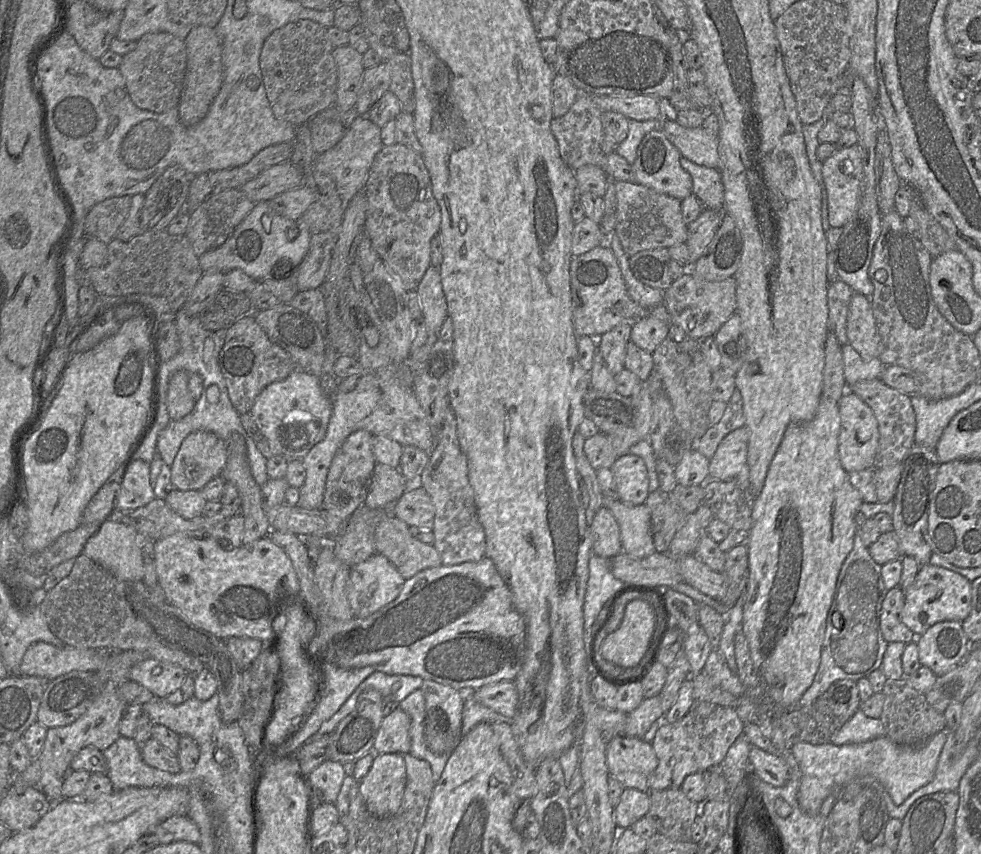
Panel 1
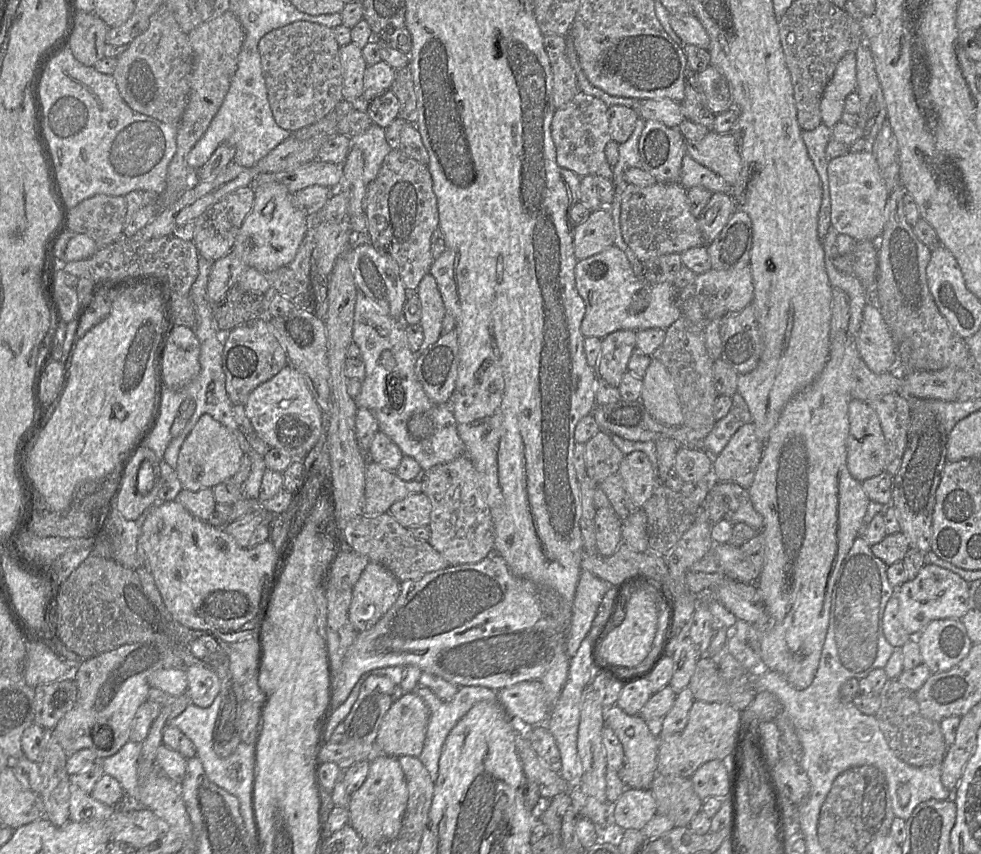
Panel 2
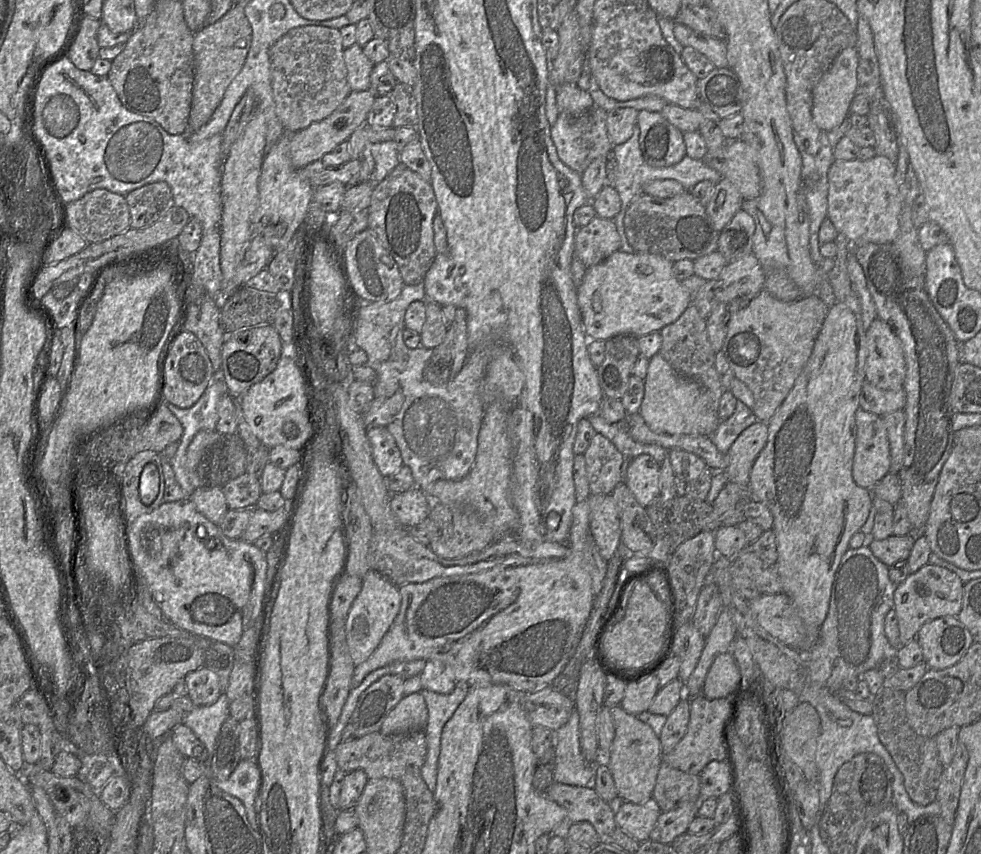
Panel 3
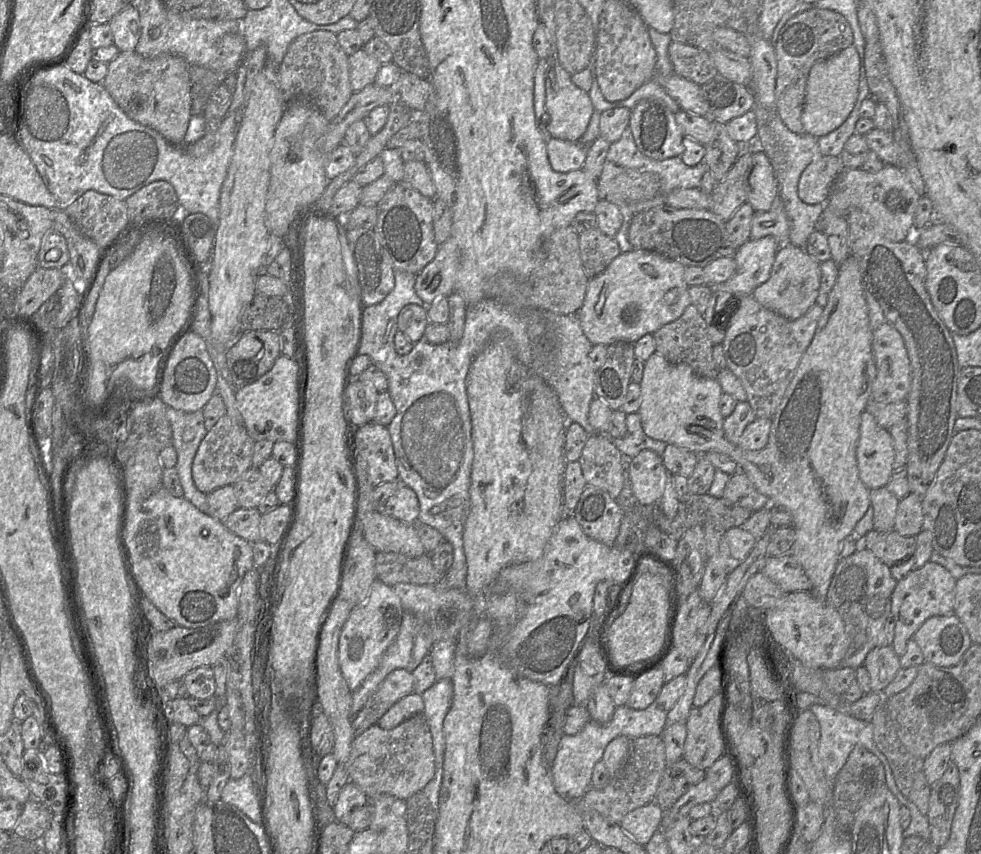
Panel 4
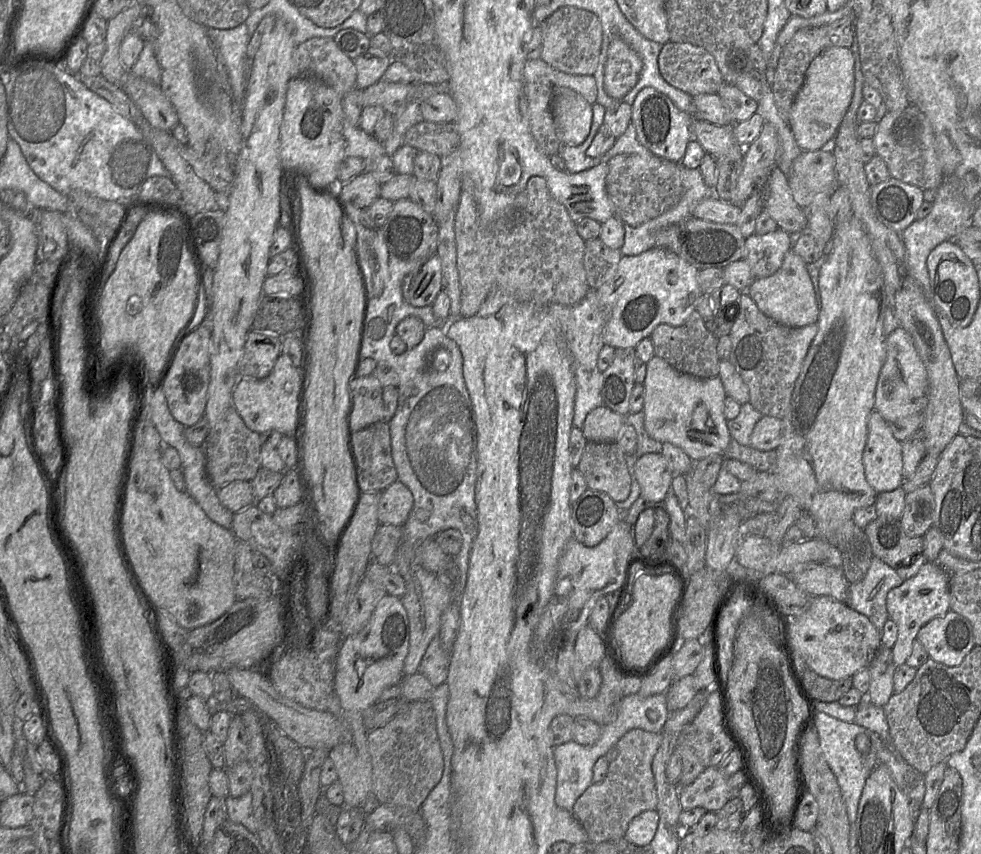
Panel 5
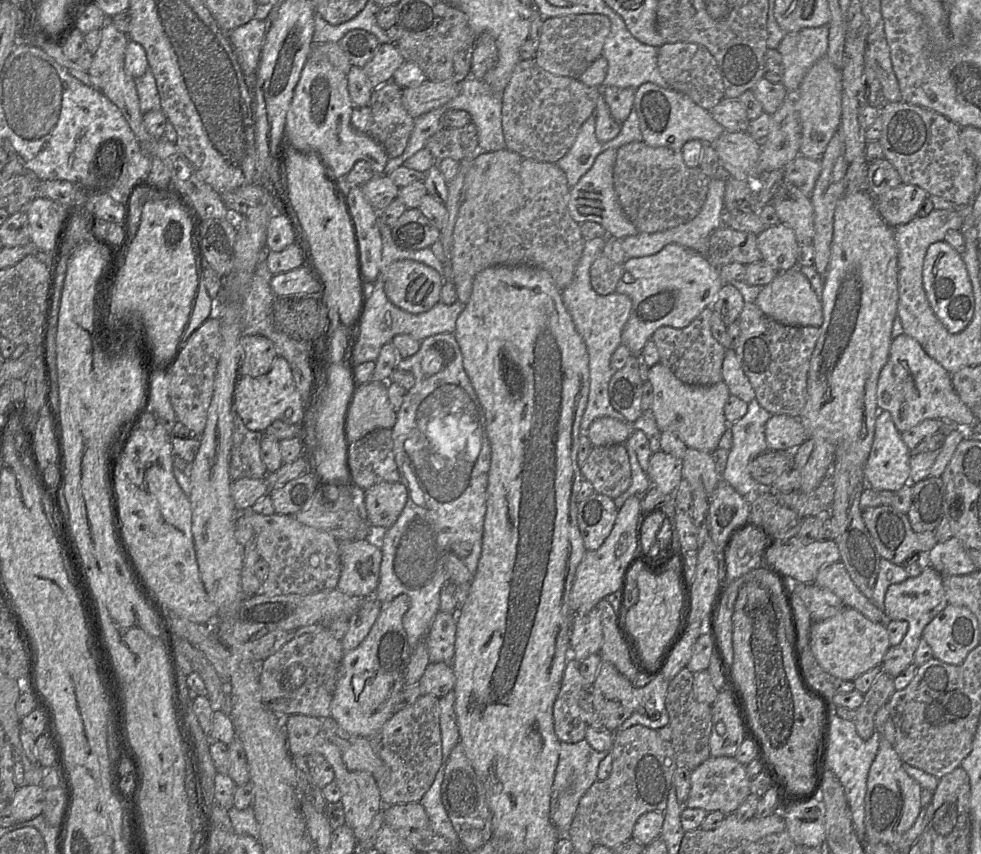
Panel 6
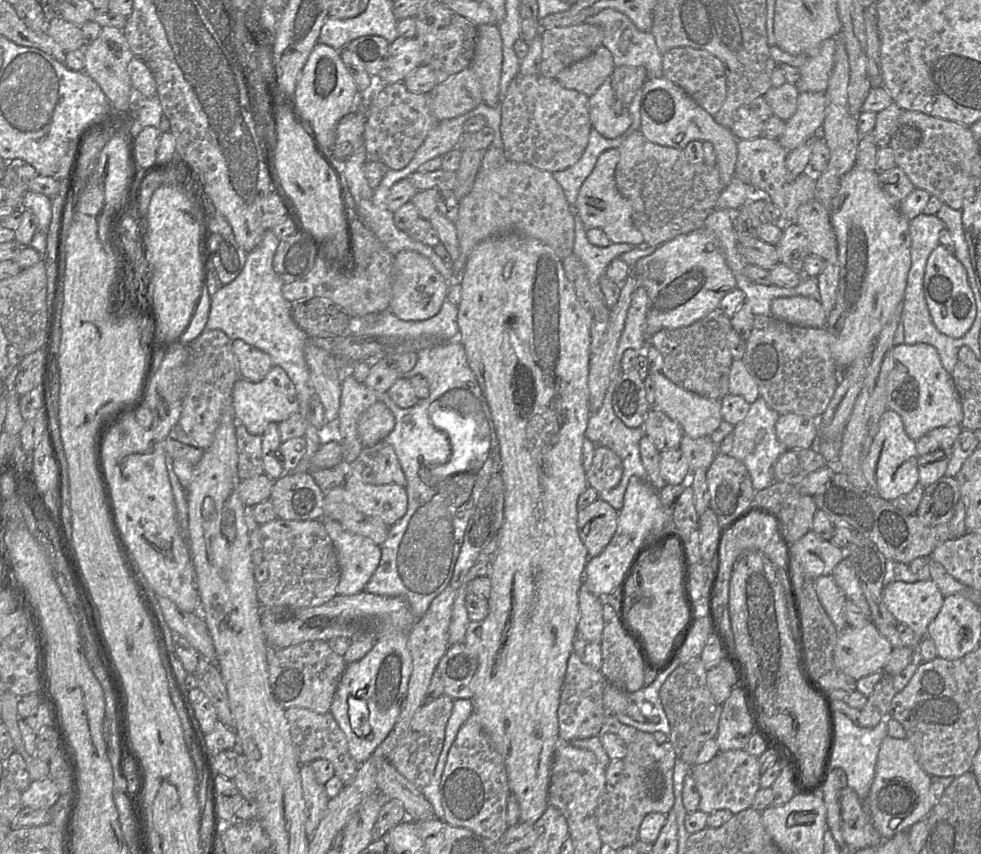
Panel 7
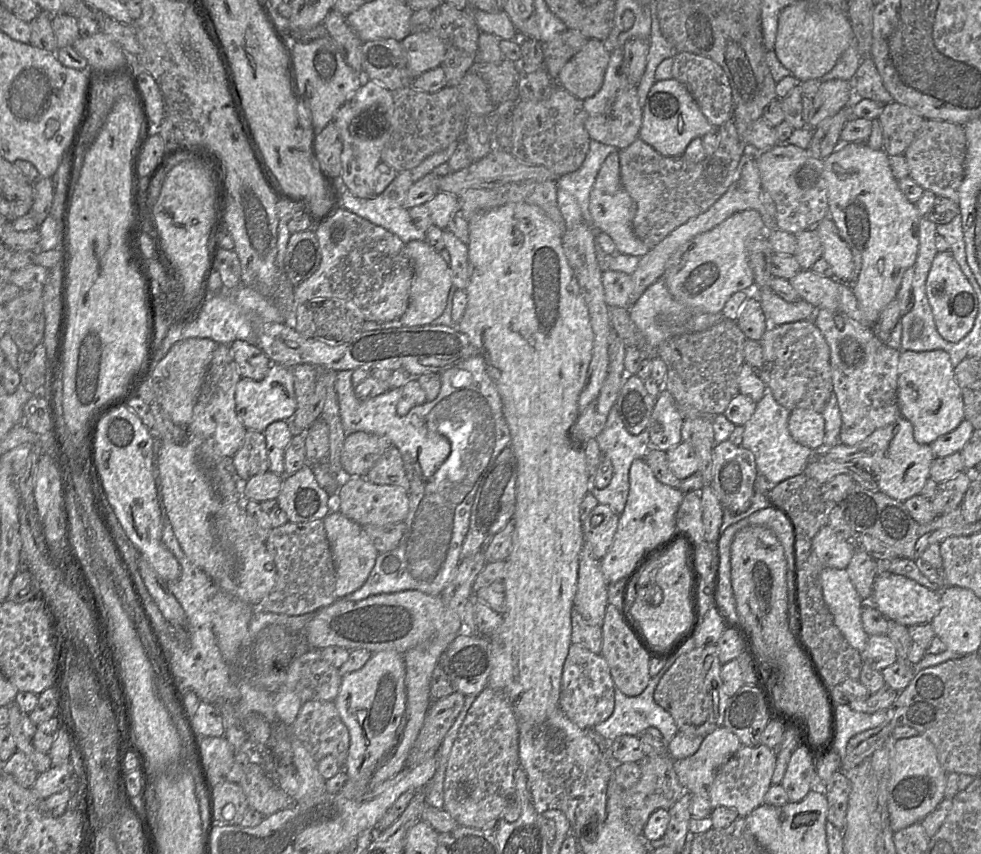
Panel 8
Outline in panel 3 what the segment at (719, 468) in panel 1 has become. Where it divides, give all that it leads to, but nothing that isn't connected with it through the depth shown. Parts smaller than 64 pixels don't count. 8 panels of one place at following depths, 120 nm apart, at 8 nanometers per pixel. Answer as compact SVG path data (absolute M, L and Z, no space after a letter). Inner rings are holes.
M757 421L743 430L727 452L727 467L724 470L728 481L748 486L752 466L765 447L768 424Z

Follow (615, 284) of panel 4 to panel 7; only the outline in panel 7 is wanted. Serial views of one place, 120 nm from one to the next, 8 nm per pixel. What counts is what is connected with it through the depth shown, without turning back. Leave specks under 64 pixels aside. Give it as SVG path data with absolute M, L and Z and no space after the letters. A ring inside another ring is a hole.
M703 227L658 246L652 254L637 260L630 267L630 274L648 294L648 337L662 329L693 324L717 308L721 299L737 287L715 236Z

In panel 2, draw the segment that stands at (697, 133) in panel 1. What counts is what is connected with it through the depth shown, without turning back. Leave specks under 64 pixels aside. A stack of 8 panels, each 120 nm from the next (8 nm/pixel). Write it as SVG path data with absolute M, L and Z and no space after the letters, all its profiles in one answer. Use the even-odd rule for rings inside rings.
M714 130L708 131L701 141L687 142L686 150L687 154L696 162L722 177L732 188L734 187L740 176L742 161L736 146L736 140L733 136L733 132L719 134Z

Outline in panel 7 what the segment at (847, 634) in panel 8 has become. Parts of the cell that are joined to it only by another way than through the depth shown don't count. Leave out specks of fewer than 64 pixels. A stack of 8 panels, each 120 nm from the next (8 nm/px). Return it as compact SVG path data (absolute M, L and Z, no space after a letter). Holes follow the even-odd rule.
M831 575L813 579L814 589L827 615L838 630L847 627L844 605L847 597Z

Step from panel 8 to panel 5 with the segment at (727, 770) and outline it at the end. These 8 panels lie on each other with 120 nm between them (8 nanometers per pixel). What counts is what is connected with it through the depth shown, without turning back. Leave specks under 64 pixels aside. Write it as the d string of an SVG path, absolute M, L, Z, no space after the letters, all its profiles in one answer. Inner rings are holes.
M716 766L706 767L691 784L679 788L682 810L702 807L706 811L717 812L730 799L728 777Z

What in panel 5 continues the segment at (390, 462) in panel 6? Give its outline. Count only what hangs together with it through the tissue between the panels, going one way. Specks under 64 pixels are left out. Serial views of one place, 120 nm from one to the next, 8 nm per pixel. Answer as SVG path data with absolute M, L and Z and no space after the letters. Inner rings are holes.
M380 421L351 433L350 443L362 493L381 492L398 480L388 422Z

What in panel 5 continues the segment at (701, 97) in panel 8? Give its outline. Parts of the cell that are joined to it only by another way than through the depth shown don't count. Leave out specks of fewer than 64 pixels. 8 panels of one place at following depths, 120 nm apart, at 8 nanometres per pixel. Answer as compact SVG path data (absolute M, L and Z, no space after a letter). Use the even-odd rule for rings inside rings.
M665 43L658 56L659 71L667 83L691 97L699 94L715 94L724 83L714 57L700 46L689 43Z

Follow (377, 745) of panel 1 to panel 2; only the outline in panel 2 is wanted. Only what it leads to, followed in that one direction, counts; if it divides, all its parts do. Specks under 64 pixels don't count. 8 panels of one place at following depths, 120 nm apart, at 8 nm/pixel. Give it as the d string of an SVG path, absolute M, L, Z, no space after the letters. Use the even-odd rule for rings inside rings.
M415 691L406 692L388 709L375 743L385 755L418 757L424 747L429 718L424 700Z

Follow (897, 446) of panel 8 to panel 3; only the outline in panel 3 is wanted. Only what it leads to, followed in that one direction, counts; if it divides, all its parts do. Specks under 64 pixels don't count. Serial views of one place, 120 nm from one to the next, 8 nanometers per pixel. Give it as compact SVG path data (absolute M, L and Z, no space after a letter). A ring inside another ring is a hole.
M858 408L855 423L852 477L858 486L870 490L889 472L888 436L882 417L874 413Z

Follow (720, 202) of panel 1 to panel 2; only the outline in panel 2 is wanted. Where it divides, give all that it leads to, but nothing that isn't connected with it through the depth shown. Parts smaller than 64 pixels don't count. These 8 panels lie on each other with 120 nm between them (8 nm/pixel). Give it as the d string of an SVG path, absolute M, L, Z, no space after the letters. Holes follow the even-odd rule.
M686 154L682 160L679 183L686 189L702 186L711 193L731 194L732 187L719 175L696 162Z

